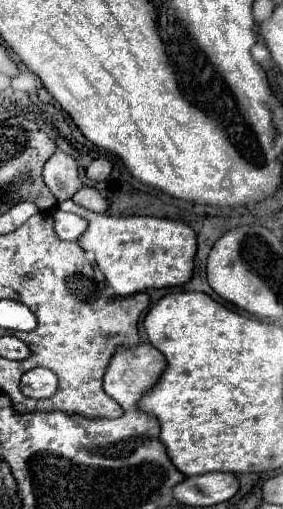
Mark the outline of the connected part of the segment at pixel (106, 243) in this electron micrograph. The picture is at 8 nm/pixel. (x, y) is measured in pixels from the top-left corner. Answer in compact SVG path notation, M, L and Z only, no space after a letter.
M72 200L60 202L60 210L74 212L88 220L86 232L78 244L86 252L94 252L98 268L116 296L130 296L148 288L170 288L186 284L192 278L194 254L198 248L196 232L178 220L154 216L108 216L76 206Z

